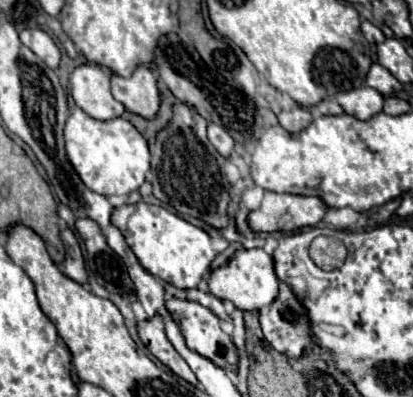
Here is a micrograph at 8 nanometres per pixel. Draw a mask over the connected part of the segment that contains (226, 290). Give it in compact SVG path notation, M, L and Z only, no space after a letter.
M261 248L237 250L225 266L219 266L207 272L205 284L207 284L207 290L215 298L229 300L235 304L235 308L247 310L247 312L257 312L269 306L277 298L277 292L279 292L279 280L273 274L273 258Z

